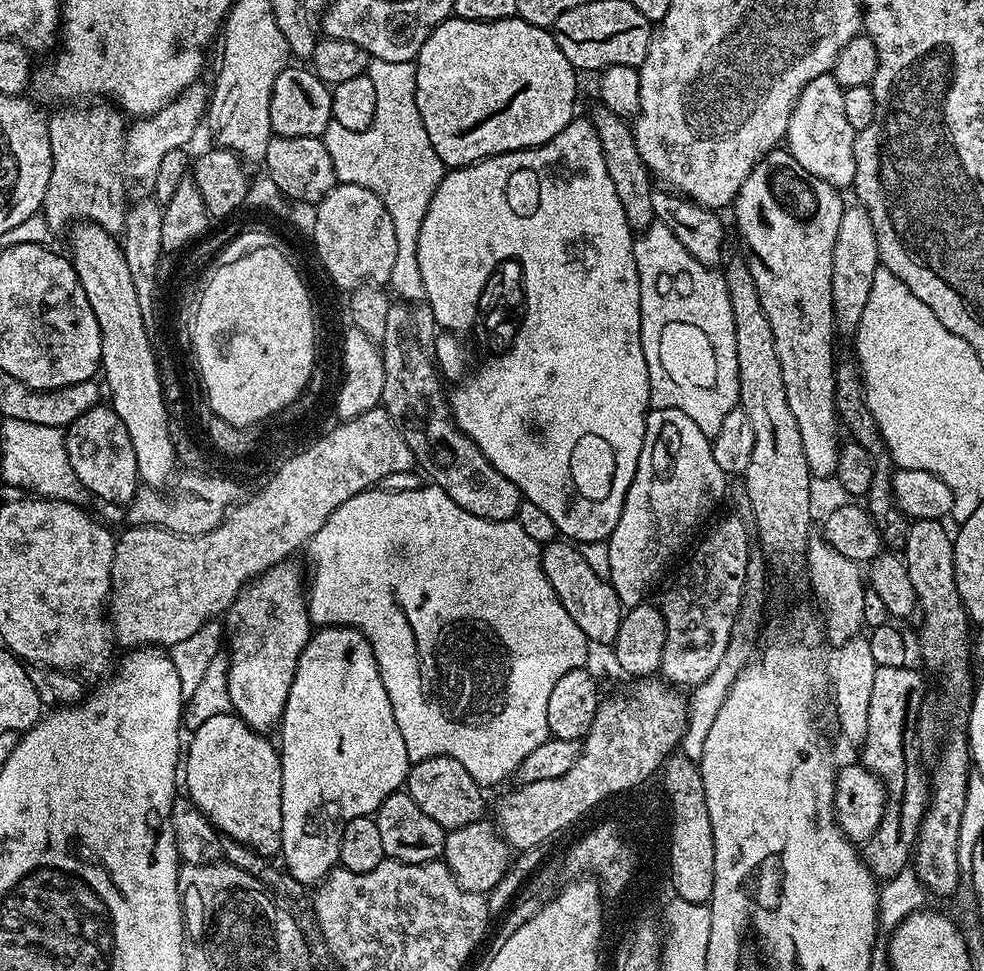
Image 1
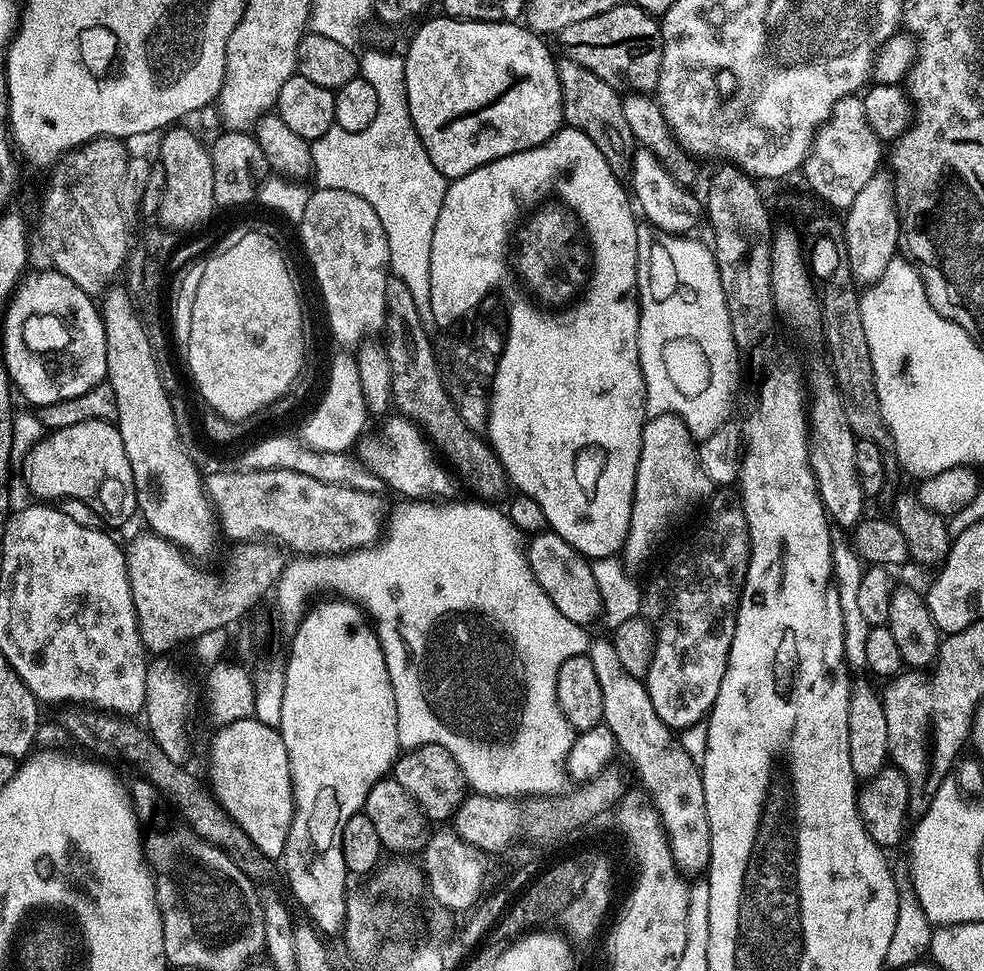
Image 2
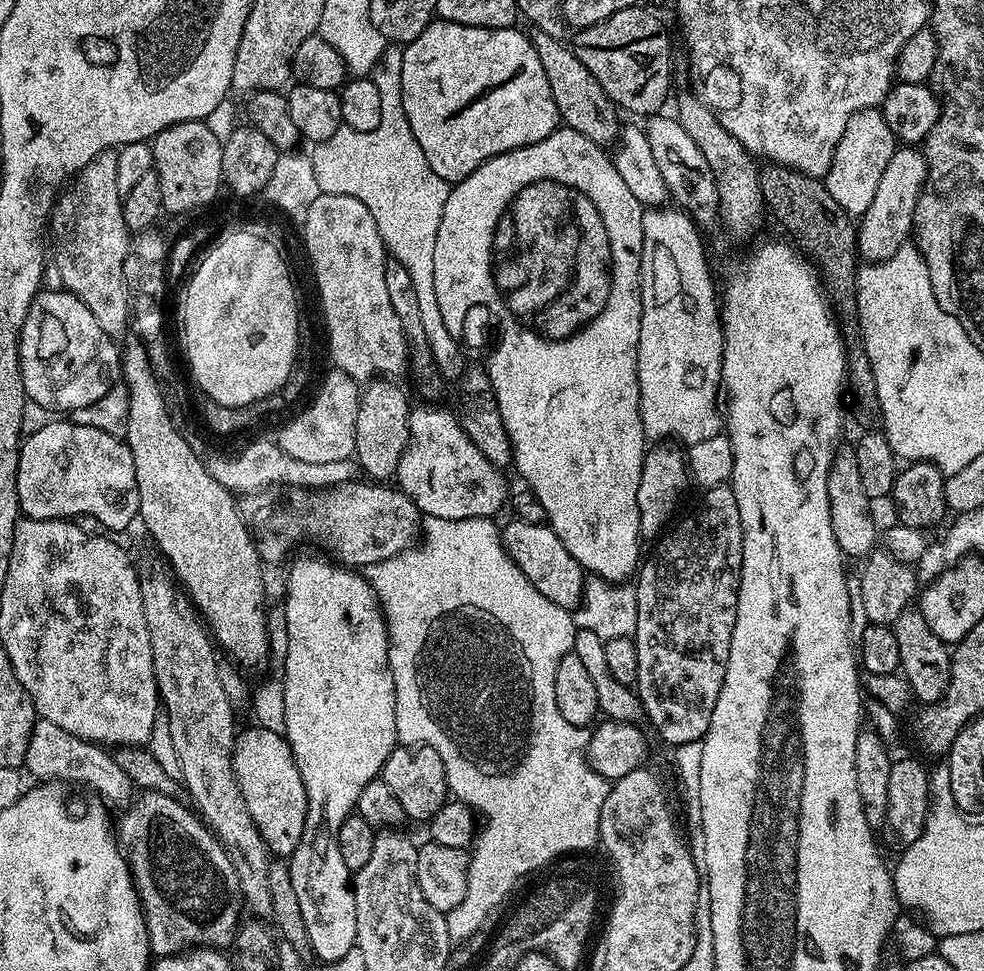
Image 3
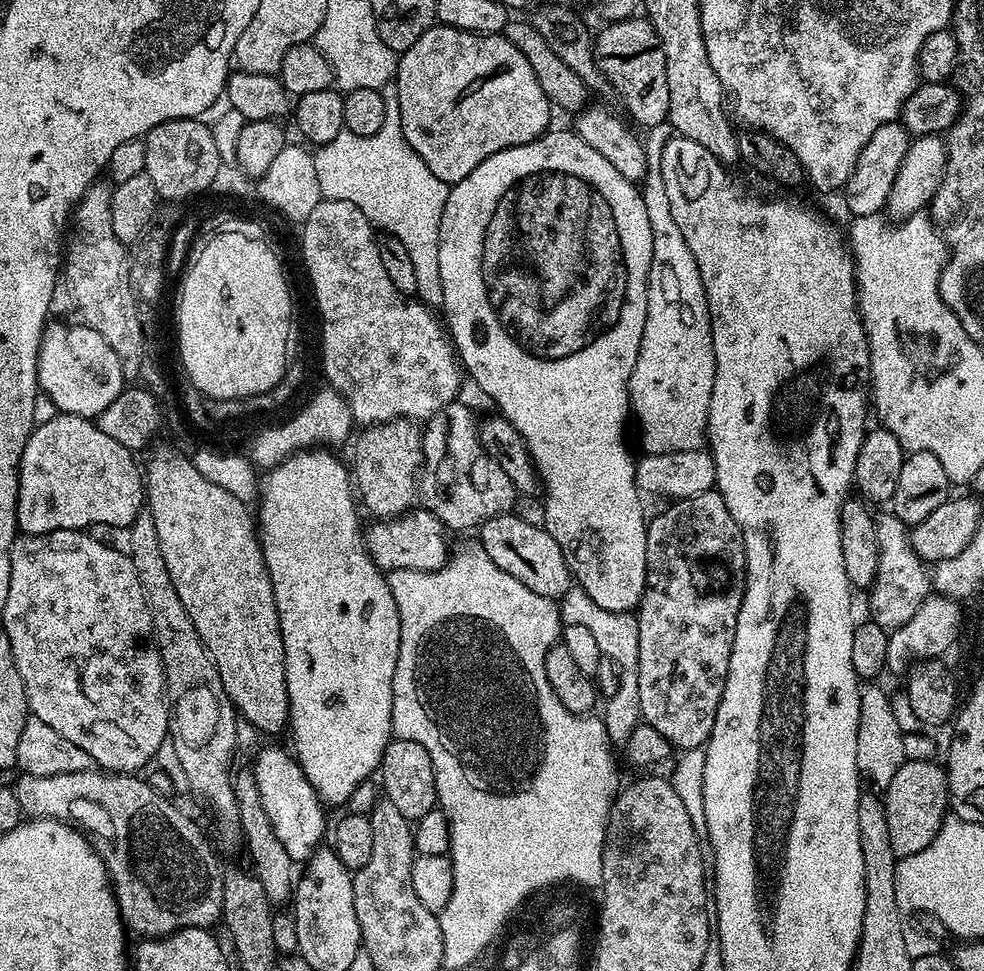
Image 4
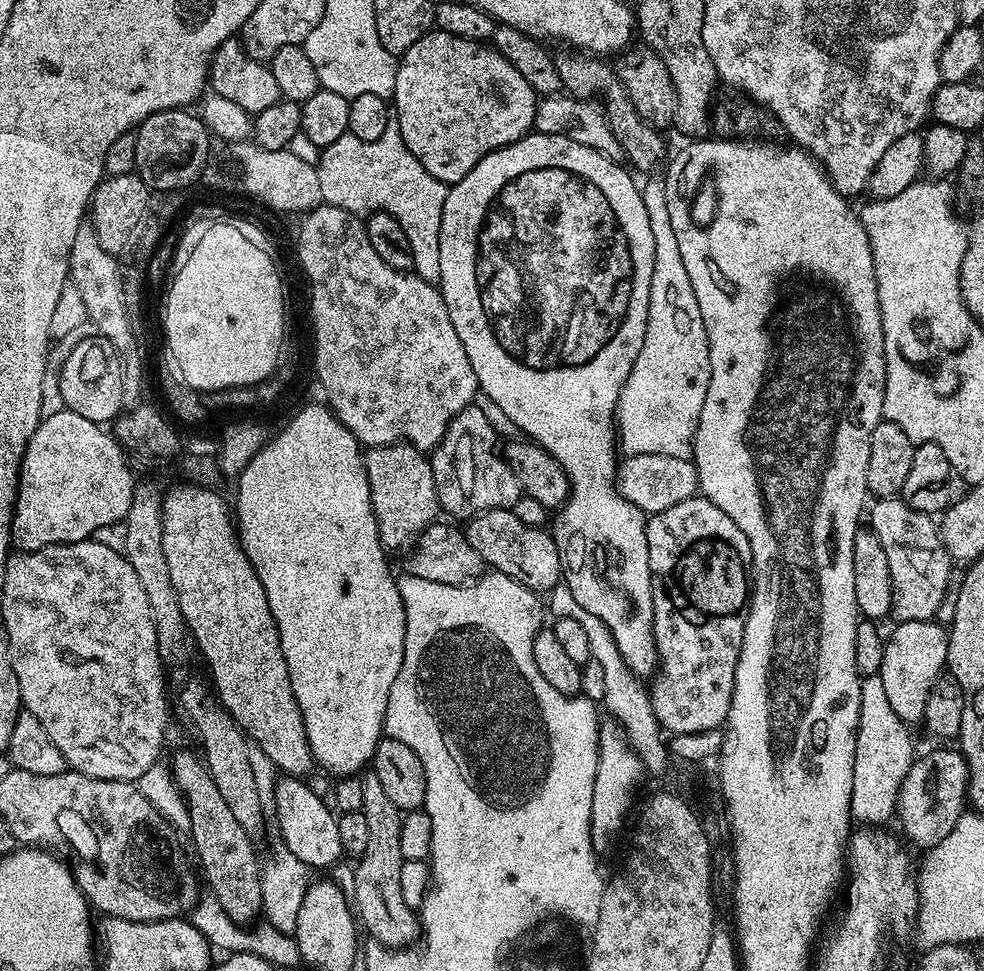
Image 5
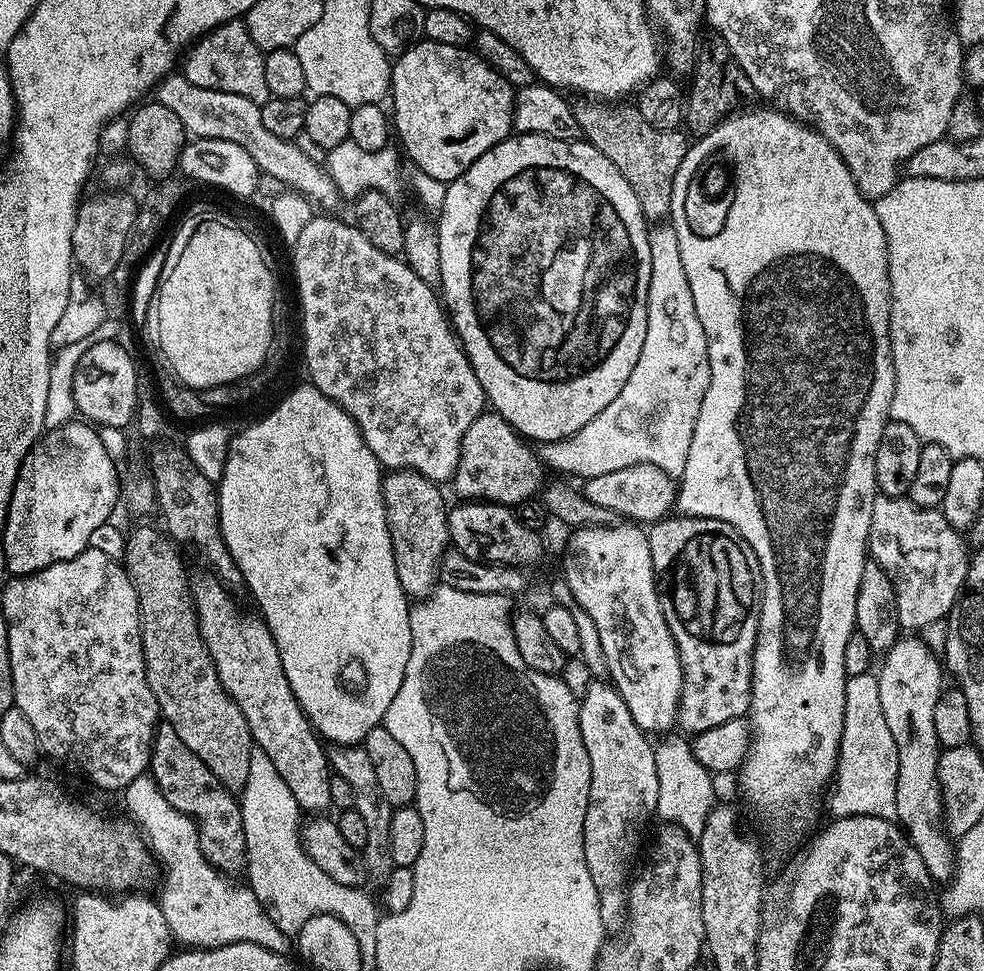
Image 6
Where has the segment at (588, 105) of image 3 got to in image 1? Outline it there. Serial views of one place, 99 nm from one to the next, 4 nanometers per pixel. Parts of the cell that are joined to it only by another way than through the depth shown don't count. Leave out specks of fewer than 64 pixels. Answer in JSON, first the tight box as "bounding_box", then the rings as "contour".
{"bounding_box":[590,106,657,234],"contour":[[[596,106],[590,113],[593,126],[602,142],[602,154],[606,158],[606,170],[610,173],[610,182],[614,182],[614,191],[618,193],[618,202],[622,202],[622,214],[626,214],[626,222],[633,233],[639,234],[650,225],[657,223],[654,214],[654,177],[648,171],[646,162],[642,162],[642,154],[638,154],[638,146],[632,137],[632,124],[614,110]]]}

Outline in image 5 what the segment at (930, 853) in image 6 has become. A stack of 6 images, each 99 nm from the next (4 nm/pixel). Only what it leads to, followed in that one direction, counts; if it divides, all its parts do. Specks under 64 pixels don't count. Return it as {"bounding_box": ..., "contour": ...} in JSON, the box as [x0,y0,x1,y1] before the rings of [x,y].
{"bounding_box":[878,619,949,726],"contour":[[[935,619],[918,622],[902,620],[895,626],[897,628],[892,633],[889,631],[884,641],[882,666],[878,675],[882,678],[882,686],[894,714],[898,714],[898,718],[908,726],[919,725],[922,720],[920,680],[935,681],[945,671],[949,629]]]}

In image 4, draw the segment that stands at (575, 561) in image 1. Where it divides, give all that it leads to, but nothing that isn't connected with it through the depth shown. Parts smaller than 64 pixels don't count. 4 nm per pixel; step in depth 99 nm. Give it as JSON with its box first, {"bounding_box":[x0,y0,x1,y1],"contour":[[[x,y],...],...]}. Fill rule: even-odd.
{"bounding_box":[479,513,572,600],"contour":[[[500,513],[479,529],[480,546],[500,569],[522,582],[540,597],[560,600],[572,588],[572,575],[558,542],[543,526],[520,520],[513,513]],[[481,531],[481,532],[480,532]]]}

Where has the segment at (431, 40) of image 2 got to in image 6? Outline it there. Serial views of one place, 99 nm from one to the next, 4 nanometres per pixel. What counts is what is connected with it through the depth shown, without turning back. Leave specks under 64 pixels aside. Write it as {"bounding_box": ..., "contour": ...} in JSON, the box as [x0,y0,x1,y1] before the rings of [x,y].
{"bounding_box":[390,39,516,182],"contour":[[[421,39],[410,46],[401,56],[395,57],[392,66],[390,89],[390,120],[400,131],[403,151],[421,172],[430,178],[451,182],[457,180],[475,160],[489,152],[494,146],[513,135],[512,111],[516,94],[510,82],[498,74],[471,47],[442,46],[442,42]]]}

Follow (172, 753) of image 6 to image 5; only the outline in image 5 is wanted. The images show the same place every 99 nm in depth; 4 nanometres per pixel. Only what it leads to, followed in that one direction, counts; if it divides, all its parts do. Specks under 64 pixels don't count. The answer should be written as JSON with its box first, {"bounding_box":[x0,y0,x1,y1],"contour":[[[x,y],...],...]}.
{"bounding_box":[170,752,262,925],"contour":[[[176,752],[170,759],[172,778],[185,804],[188,805],[188,823],[192,840],[196,843],[196,852],[212,887],[211,895],[220,903],[222,910],[230,914],[236,924],[251,925],[261,915],[262,871],[261,857],[256,857],[256,848],[252,845],[253,837],[245,828],[238,826],[238,818],[230,806],[226,806],[218,786],[214,786],[214,778],[208,773],[208,767],[196,755],[190,752]]]}

